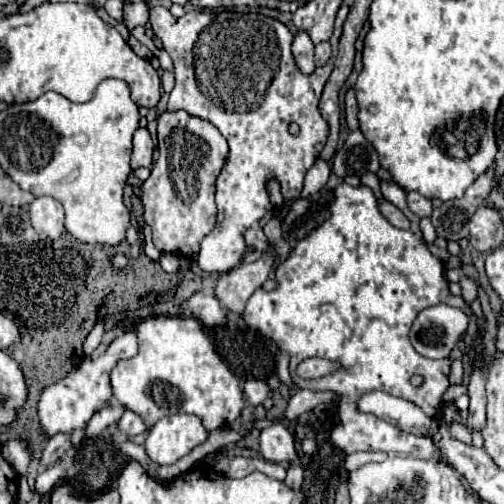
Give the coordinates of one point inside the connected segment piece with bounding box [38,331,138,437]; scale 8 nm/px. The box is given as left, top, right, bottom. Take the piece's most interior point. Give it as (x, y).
(67, 405)

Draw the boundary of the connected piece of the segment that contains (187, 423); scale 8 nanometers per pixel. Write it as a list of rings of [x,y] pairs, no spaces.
[[[170,415],[150,427],[144,449],[154,463],[172,465],[204,443],[206,437],[208,433],[196,415]]]

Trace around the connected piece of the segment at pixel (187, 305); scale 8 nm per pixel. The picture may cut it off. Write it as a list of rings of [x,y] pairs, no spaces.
[[[196,293],[188,301],[184,301],[182,306],[185,315],[200,319],[206,327],[220,325],[224,321],[224,309],[214,297],[202,297],[202,293]]]

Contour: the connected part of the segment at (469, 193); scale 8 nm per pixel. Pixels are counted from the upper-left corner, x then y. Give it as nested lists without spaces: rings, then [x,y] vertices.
[[[488,169],[466,189],[466,195],[462,199],[446,201],[438,209],[434,209],[432,225],[438,237],[444,237],[448,241],[460,241],[468,237],[468,221],[472,219],[472,213],[476,213],[476,209],[484,205],[484,199],[492,191],[494,177],[496,171]]]

